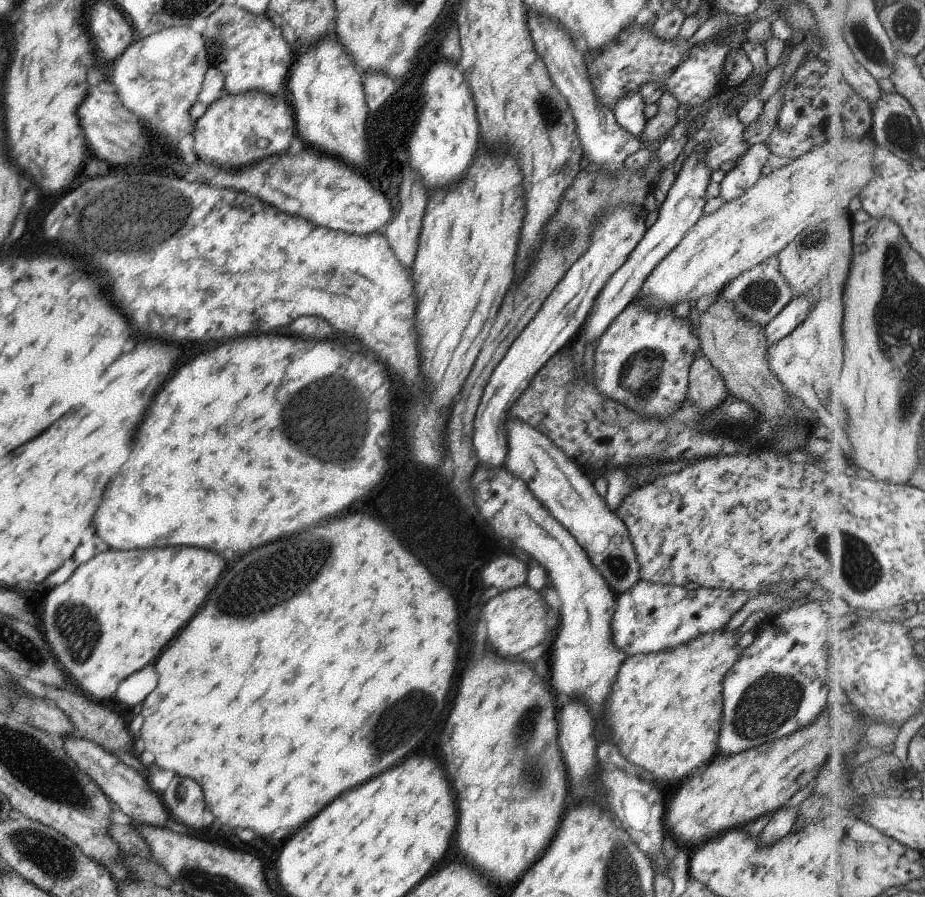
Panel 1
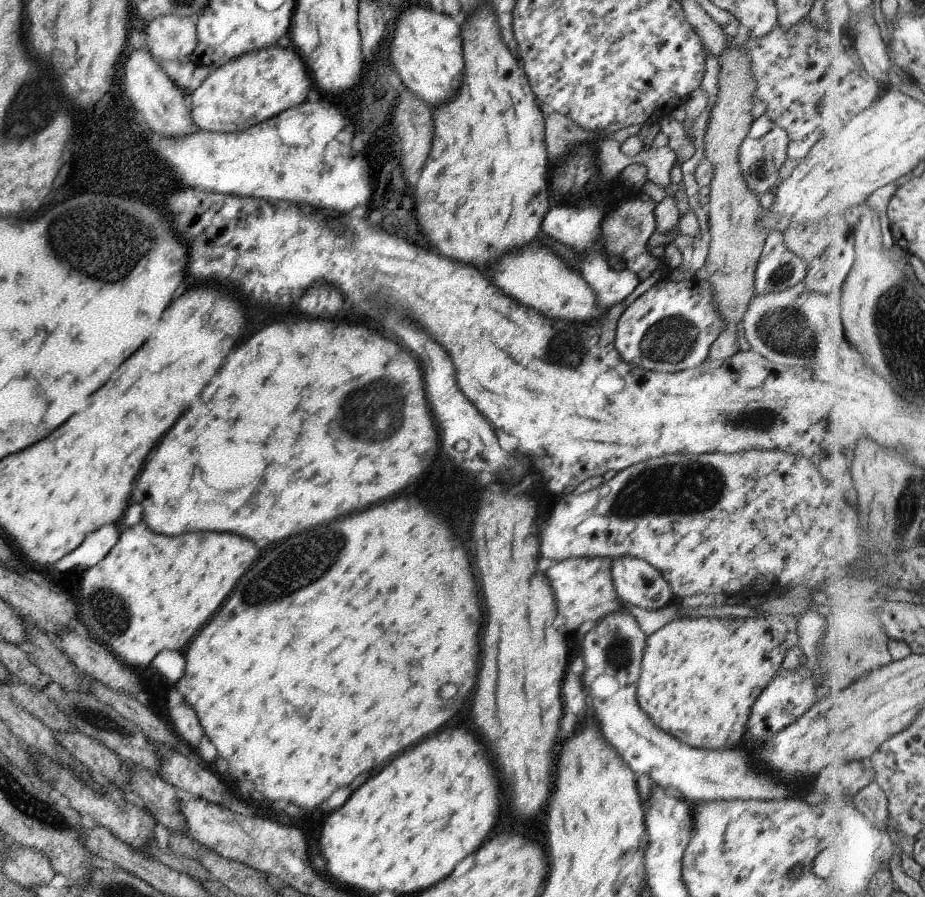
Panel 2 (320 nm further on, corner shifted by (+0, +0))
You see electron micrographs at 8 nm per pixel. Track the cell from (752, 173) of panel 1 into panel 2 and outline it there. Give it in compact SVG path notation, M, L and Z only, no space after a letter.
M767 115L752 120L747 136L744 136L743 143L739 146L738 164L743 181L757 198L768 193L779 181L778 173L786 160L787 144L787 133Z

